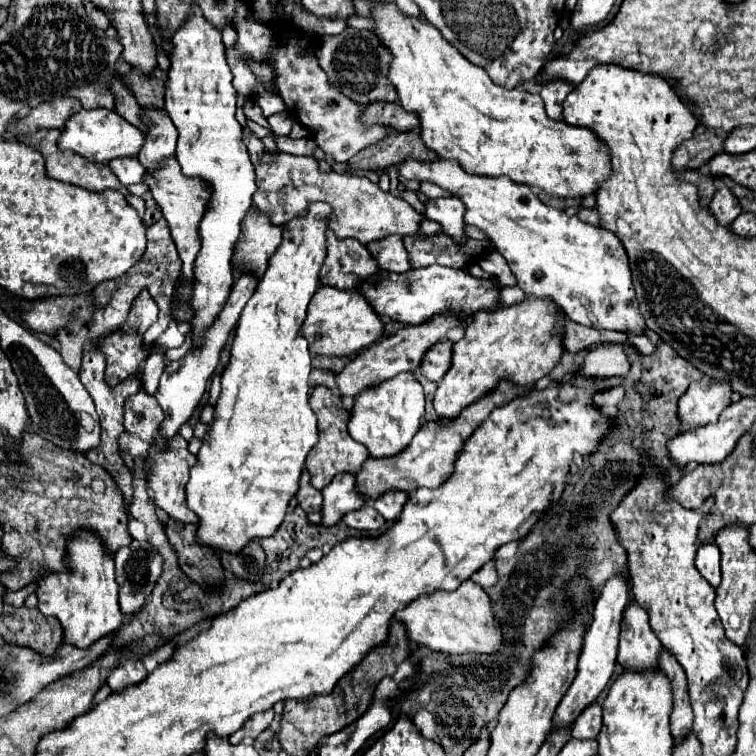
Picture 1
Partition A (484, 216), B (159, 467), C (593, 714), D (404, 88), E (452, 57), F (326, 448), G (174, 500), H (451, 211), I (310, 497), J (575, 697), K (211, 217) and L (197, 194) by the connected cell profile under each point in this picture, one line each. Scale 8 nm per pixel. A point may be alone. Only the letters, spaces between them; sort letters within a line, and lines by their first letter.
A
B G
C
D E
F
H
I
J
K
L

